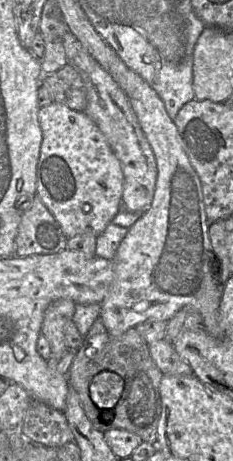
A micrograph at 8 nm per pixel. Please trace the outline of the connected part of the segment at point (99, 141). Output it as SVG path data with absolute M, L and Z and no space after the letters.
M53 101L39 108L42 130L37 164L36 195L51 212L67 238L91 231L97 236L122 208L122 165L95 122L86 115Z

